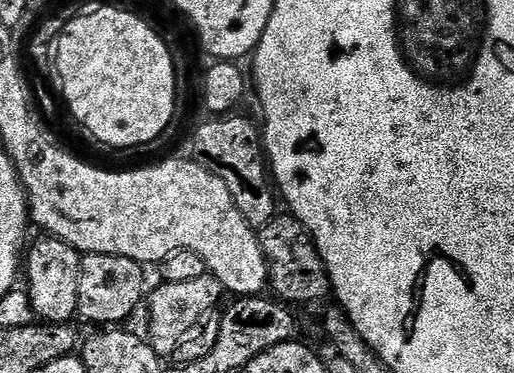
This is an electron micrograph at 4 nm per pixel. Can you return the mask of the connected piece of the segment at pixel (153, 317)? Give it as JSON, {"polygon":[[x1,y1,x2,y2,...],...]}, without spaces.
{"polygon":[[206,274,195,277,193,281,159,282,159,287,148,295,150,301,150,335,148,342,151,349,160,356,177,356,192,337,202,332,204,324,211,318,214,306,224,296,222,282,215,275]]}

